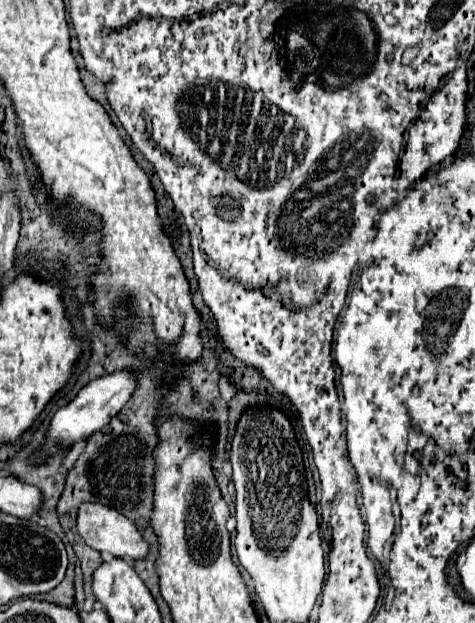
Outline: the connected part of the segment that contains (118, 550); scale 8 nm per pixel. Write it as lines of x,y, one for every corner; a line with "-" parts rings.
96,502
80,504
76,522
78,522
78,532
84,538
84,542
98,552
108,552
112,556
130,558
130,560
138,560
138,558
144,558
148,554
148,544
140,536
134,522
128,520
122,512
118,512
116,508
112,508
108,504
96,504

